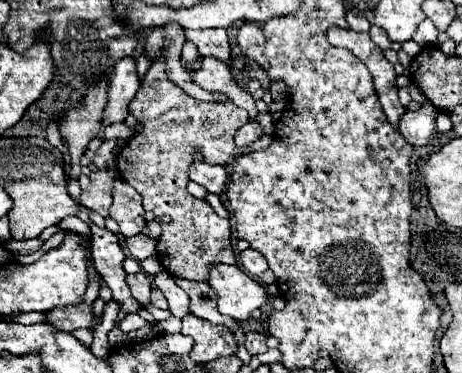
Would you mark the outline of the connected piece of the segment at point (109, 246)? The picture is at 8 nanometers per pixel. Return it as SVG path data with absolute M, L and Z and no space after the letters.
M94 224L90 228L92 228L90 248L92 248L92 262L96 266L96 272L104 278L104 282L112 290L112 300L120 304L122 312L138 312L140 304L130 294L130 288L126 284L126 272L122 268L126 256L120 248L118 236Z

